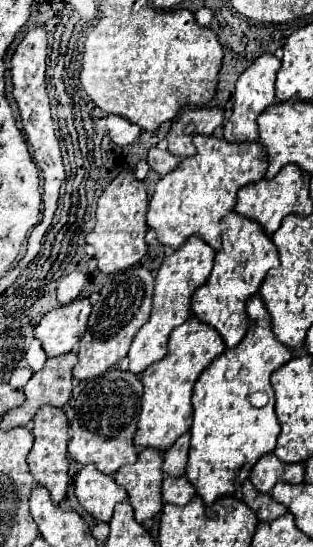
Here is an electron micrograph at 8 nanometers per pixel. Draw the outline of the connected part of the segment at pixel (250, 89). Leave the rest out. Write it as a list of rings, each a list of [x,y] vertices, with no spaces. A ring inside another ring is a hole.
[[[272,54],[260,56],[244,74],[240,74],[236,82],[236,102],[230,120],[224,126],[224,138],[228,142],[256,142],[258,140],[258,124],[256,118],[276,102],[276,92],[274,92],[274,80],[278,72],[280,62]]]

